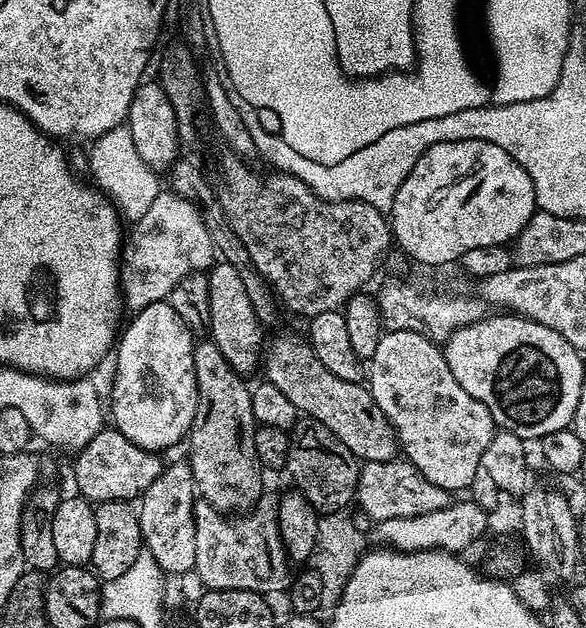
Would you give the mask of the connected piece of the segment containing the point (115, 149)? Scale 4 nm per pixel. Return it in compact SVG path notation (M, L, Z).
M126 124L114 127L95 138L89 156L89 168L94 185L110 197L120 215L128 221L139 220L149 210L150 203L161 190L160 176L156 169L148 166L134 145L133 134Z

